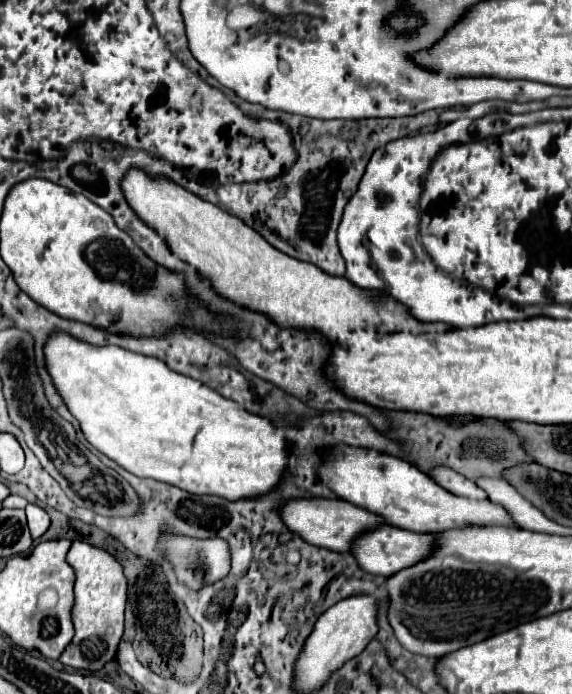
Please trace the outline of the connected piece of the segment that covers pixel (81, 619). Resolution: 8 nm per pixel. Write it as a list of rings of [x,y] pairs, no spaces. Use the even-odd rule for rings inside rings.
[[[73,541],[67,563],[75,569],[77,575],[75,605],[71,611],[75,637],[61,653],[59,661],[73,669],[99,671],[115,657],[123,633],[123,611],[127,603],[127,581],[123,575],[123,567],[115,561],[113,555],[89,545],[87,541]]]

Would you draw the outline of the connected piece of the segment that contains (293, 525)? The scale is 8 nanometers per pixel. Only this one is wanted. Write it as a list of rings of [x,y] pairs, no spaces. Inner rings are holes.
[[[321,497],[289,499],[279,507],[279,515],[285,527],[291,529],[291,533],[299,535],[303,541],[331,551],[339,551],[339,553],[347,553],[351,541],[363,531],[383,525],[383,519],[379,519],[377,515],[371,515],[369,511],[361,511],[359,507],[351,503],[343,503],[341,499],[321,499]]]

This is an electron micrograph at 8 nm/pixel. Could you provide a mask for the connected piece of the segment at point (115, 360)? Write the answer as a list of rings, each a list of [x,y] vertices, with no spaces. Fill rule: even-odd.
[[[53,331],[47,341],[45,341],[45,369],[47,373],[51,375],[51,381],[57,389],[57,393],[61,395],[63,403],[67,405],[67,409],[71,411],[71,415],[79,421],[79,429],[81,433],[85,435],[85,439],[97,449],[101,451],[103,455],[107,455],[109,459],[113,459],[117,465],[121,465],[123,469],[127,469],[129,473],[137,475],[137,477],[151,477],[151,479],[157,479],[157,481],[163,481],[163,483],[169,483],[169,485],[175,485],[183,491],[189,491],[189,493],[195,493],[195,495],[219,495],[219,497],[225,497],[229,501],[235,501],[235,499],[241,499],[241,497],[255,497],[255,495],[261,495],[261,493],[267,493],[269,489],[273,489],[275,485],[273,483],[279,483],[281,479],[281,473],[283,469],[289,465],[289,455],[285,451],[285,435],[277,429],[273,429],[273,425],[259,417],[259,415],[253,415],[253,413],[247,413],[243,407],[239,407],[237,403],[221,397],[219,393],[211,391],[209,387],[203,387],[199,381],[191,379],[191,377],[185,377],[185,375],[179,375],[175,371],[171,371],[161,359],[155,359],[155,357],[147,357],[147,355],[141,355],[141,353],[133,353],[133,351],[127,351],[123,347],[117,347],[117,345],[103,345],[103,347],[97,347],[97,345],[91,345],[91,343],[85,343],[81,339],[75,339],[73,335],[69,333],[63,333],[63,331]]]

